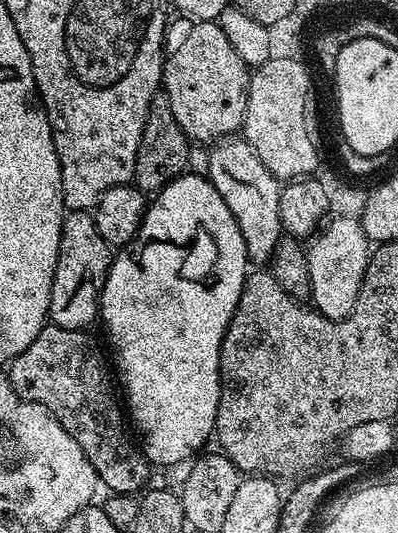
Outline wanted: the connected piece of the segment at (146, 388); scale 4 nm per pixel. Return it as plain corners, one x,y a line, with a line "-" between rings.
186,172
179,175
171,184
167,184
162,190
156,191
157,198
148,203
145,215
141,221
141,227
137,229
137,235
132,242
120,247
113,254
113,262
107,272
107,280
103,284
101,293
100,325
105,325
105,334
113,345
113,358
116,373
119,375
119,384
123,389
124,399
127,401
127,414
132,425
141,433
139,448
150,464
157,468
165,466
177,466
180,462
188,463
198,452
206,449
205,441
210,441
217,425
217,409
219,408
219,392
221,391
221,373
219,372
219,356
223,336
231,324
231,316
239,304
239,296
243,292
245,276
251,263
247,256
247,248
243,240
243,232
239,232
239,224
235,224
235,216
231,216
231,208
227,208
227,200
215,192
208,177
201,178
194,172

